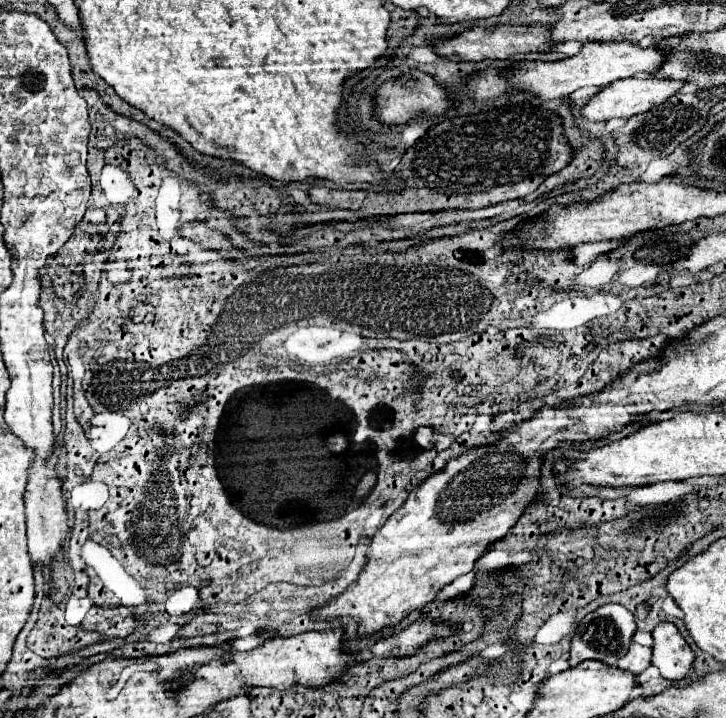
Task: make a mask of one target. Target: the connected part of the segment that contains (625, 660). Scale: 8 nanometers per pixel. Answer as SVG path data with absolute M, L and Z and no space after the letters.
M632 641L626 655L620 657L616 665L624 671L630 671L630 673L638 675L650 665L650 649L644 647L644 645L638 645L636 641Z

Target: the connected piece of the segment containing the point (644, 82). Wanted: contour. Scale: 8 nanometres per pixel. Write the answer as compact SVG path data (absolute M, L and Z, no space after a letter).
M630 77L630 79L620 79L610 83L608 87L604 87L602 91L598 91L592 99L588 99L588 103L580 109L582 119L596 123L596 121L608 121L608 119L628 119L632 115L644 113L648 109L652 109L654 105L660 105L662 101L666 101L666 97L674 95L676 89L680 89L684 85L684 81L672 81L672 79L646 79L646 77Z

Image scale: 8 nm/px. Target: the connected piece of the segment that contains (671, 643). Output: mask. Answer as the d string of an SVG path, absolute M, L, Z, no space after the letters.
M662 621L652 631L654 647L652 647L652 665L656 665L664 679L678 681L686 677L692 667L694 653L688 647L686 639L680 635L674 623Z

